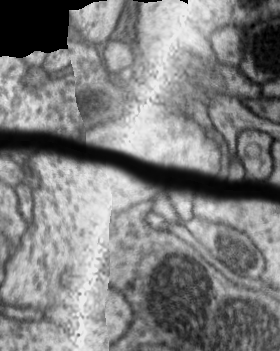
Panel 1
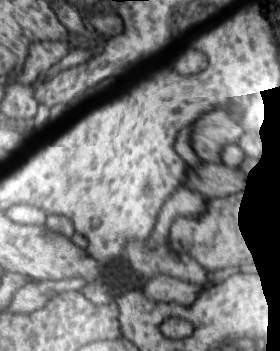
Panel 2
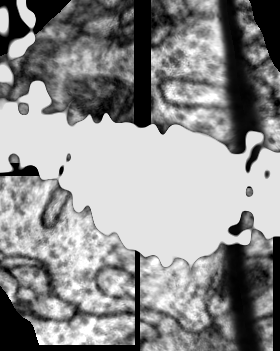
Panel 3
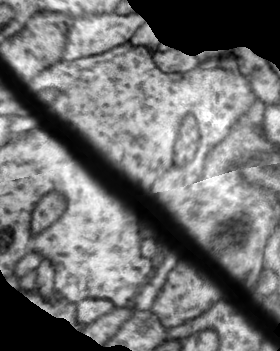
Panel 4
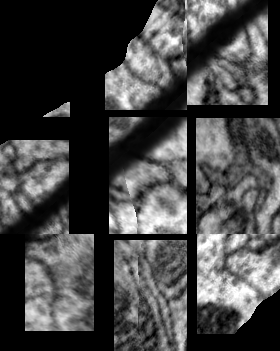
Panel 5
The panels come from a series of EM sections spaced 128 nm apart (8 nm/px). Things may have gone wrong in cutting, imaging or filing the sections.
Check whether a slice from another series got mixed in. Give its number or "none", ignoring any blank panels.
none

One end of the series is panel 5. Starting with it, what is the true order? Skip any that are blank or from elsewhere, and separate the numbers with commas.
5, 1, 4, 3, 2

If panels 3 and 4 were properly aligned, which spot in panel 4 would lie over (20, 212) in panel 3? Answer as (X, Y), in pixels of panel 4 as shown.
(222, 114)

